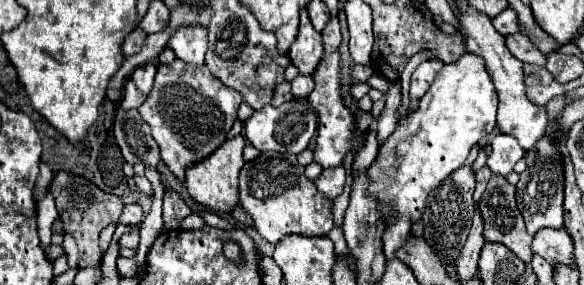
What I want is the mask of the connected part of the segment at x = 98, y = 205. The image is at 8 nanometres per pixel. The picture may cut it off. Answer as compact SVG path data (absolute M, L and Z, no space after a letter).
M58 171L54 175L52 185L50 185L50 193L56 201L56 209L58 209L62 225L64 225L64 233L72 235L76 245L78 245L78 251L80 251L78 269L100 267L102 257L104 257L104 251L100 249L100 231L104 227L108 227L110 223L118 223L118 217L120 217L122 207L124 207L122 199L102 191L92 181L88 181L86 177L66 173L66 171Z

